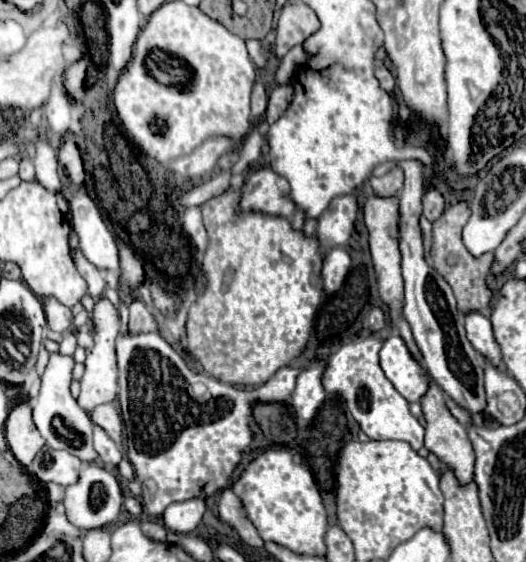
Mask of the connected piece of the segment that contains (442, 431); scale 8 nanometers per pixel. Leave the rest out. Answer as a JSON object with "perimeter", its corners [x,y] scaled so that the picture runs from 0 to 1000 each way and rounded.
{"perimeter":[[[819,680],[819,690],[800,708],[800,722],[804,722],[804,733],[808,733],[808,747],[812,747],[808,797],[816,804],[823,804],[838,819],[838,826],[846,826],[865,843],[873,861],[899,858],[899,847],[903,847],[903,804],[899,804],[895,783],[888,776],[888,762],[880,754],[873,754],[873,747],[865,747],[865,740],[857,740],[854,726],[846,719],[846,701],[827,680]]]}

